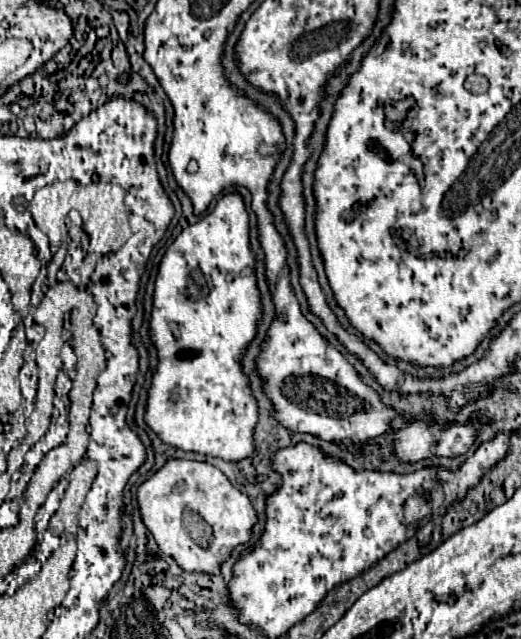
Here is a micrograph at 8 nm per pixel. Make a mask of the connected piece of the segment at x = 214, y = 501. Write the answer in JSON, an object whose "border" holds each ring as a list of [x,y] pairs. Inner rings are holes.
{"border":[[[182,459],[168,461],[158,473],[154,473],[138,487],[138,501],[142,521],[154,535],[160,551],[170,555],[178,563],[178,567],[188,573],[220,575],[222,563],[238,545],[250,541],[252,529],[258,523],[250,499],[236,487],[232,487],[224,473],[210,463]],[[184,511],[198,515],[212,527],[212,541],[206,549],[190,539],[184,527]]]}

